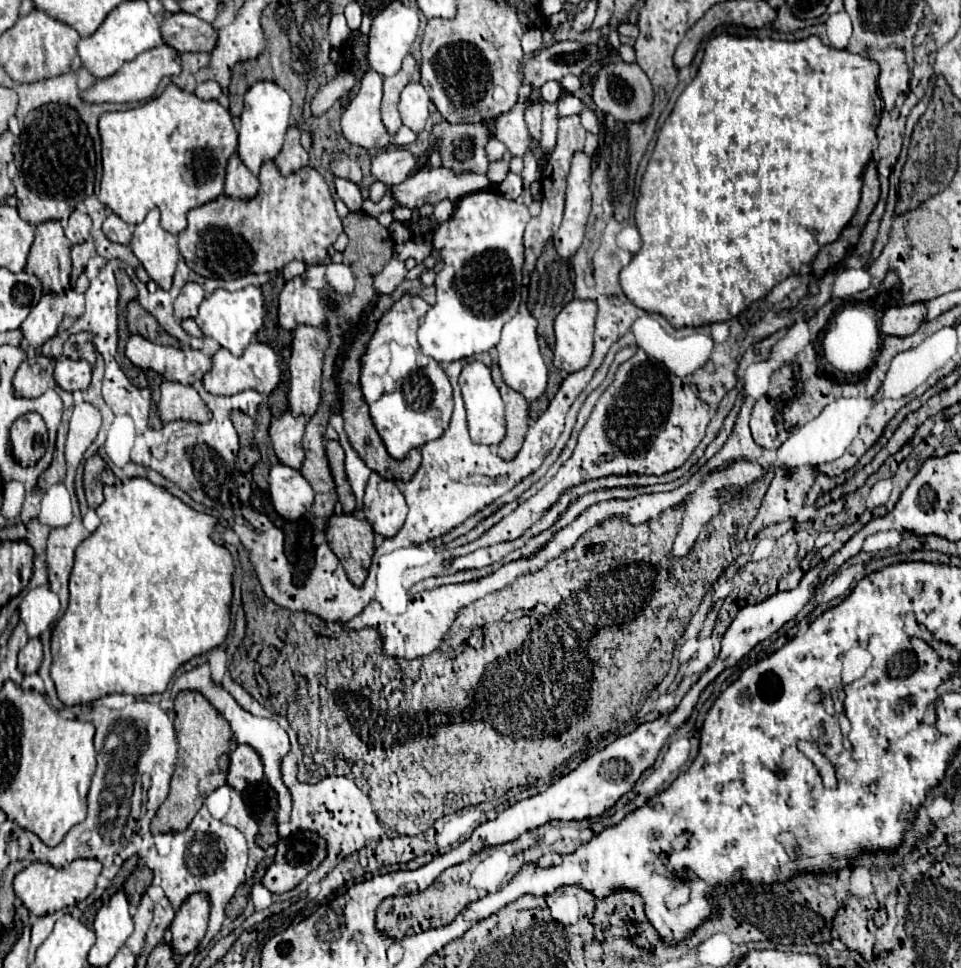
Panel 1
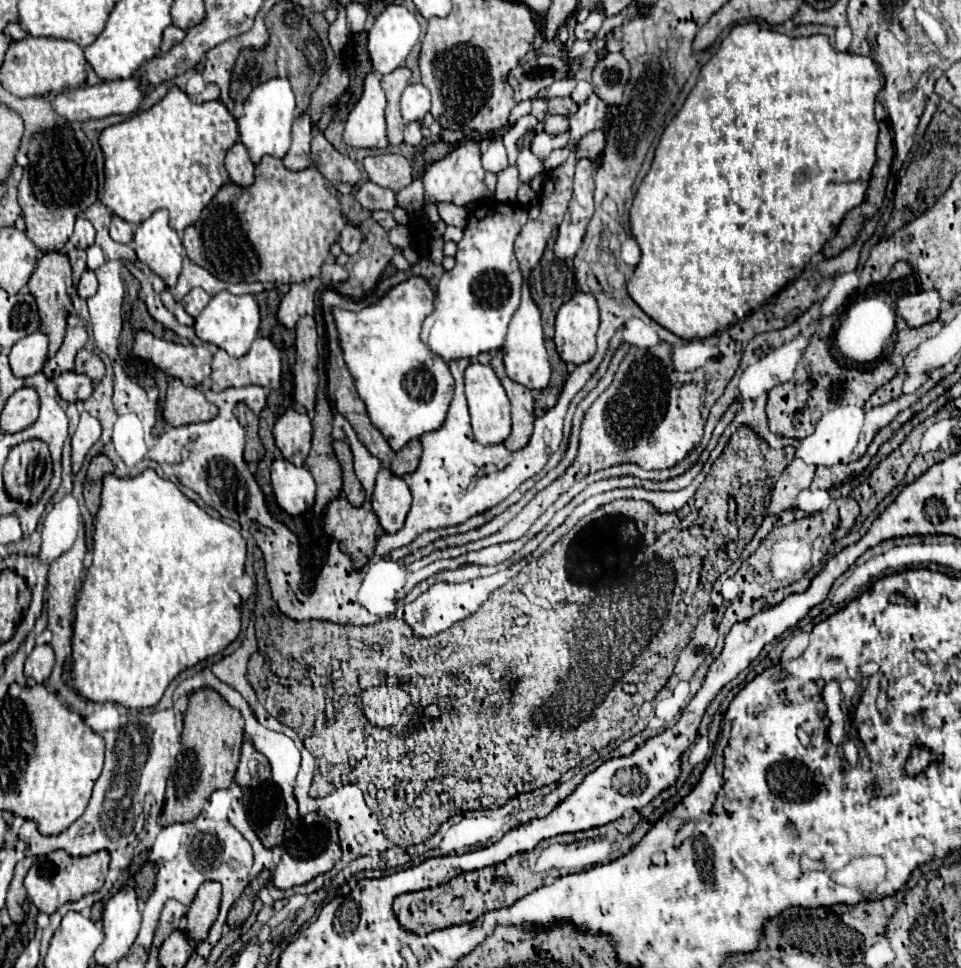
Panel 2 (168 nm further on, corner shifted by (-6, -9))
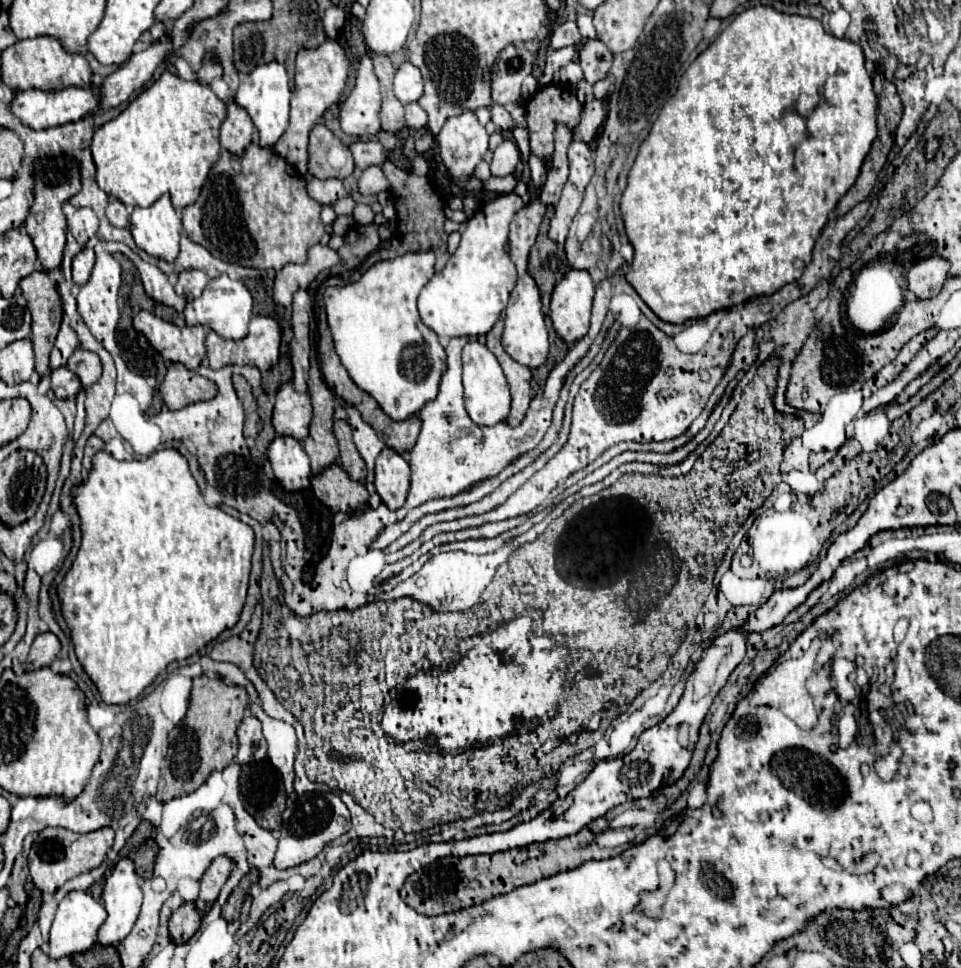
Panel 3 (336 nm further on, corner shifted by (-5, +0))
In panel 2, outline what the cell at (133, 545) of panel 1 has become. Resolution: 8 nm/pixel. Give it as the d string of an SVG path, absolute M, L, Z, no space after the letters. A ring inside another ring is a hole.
M152 468L144 470L142 474L134 478L118 478L114 474L104 476L104 488L100 494L100 508L94 516L94 552L92 552L92 566L86 572L86 580L80 590L80 598L75 607L74 634L72 634L72 660L66 664L66 682L78 690L80 696L104 704L104 702L116 702L126 708L150 708L158 704L162 698L166 686L186 668L222 652L238 634L240 634L240 622L242 622L242 608L240 608L240 594L232 588L232 582L236 576L244 574L244 562L246 562L246 540L240 536L240 532L228 524L224 524L218 518L212 518L206 514L196 502L186 498L180 488L160 478Z

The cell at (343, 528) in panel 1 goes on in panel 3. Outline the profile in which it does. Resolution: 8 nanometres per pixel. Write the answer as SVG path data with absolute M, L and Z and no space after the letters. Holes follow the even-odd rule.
M331 465L319 477L311 479L315 497L331 509L331 513L357 513L367 507L369 493L359 481L351 481L339 467Z

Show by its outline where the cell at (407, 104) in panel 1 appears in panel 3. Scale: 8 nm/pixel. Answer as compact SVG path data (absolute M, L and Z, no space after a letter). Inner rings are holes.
M403 63L397 69L393 91L395 91L395 97L403 105L415 103L423 95L423 77L421 77L421 71L417 67L413 67L411 63Z

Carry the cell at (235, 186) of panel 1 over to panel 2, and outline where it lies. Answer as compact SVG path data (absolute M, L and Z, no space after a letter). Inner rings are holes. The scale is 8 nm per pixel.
M240 140L226 152L226 170L230 180L238 186L250 186L254 182L254 162L248 156L248 148Z

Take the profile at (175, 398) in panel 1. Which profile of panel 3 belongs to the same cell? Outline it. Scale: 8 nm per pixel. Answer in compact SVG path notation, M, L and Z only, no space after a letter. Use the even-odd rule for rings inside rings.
M171 363L159 393L171 411L179 411L187 405L213 399L217 395L217 385L181 363Z

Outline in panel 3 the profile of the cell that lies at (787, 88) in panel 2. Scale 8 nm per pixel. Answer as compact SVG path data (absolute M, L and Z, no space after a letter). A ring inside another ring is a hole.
M763 5L749 7L743 13L739 13L731 21L731 25L683 73L677 93L661 109L657 121L651 127L649 137L643 141L639 155L629 171L627 189L621 197L621 213L627 237L635 249L635 259L627 273L627 281L661 321L675 325L683 325L691 319L705 319L711 313L729 309L735 303L745 301L753 295L771 295L783 285L793 283L797 277L801 277L803 269L811 261L811 249L817 237L821 235L829 213L835 209L837 201L849 191L849 187L853 187L853 183L857 181L863 159L867 157L869 147L877 137L875 111L877 97L873 93L871 77L865 71L863 49L857 43L837 39L825 33L821 21L813 17L785 15ZM801 93L807 93L807 97L817 97L807 99L807 111L799 111L797 103Z

